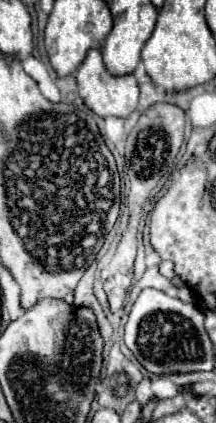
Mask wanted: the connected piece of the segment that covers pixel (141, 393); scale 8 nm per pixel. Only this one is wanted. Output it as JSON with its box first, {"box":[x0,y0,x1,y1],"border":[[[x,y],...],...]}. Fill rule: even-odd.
{"box":[135,379,153,405],"border":[[[143,379],[143,381],[137,385],[137,389],[135,389],[135,397],[137,397],[137,401],[139,401],[141,405],[145,405],[145,403],[153,397],[153,391],[151,391],[151,383],[149,383],[149,379]]]}

